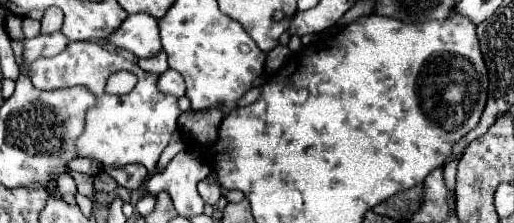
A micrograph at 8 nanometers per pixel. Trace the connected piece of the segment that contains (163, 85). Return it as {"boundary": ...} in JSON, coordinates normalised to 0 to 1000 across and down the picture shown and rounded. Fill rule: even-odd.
{"boundary":[[[325,309],[321,327],[309,336],[305,390],[309,390],[309,408],[317,408],[325,426],[340,426],[340,435],[352,435],[360,417],[356,345],[352,345],[352,327],[344,327],[337,309]]]}

